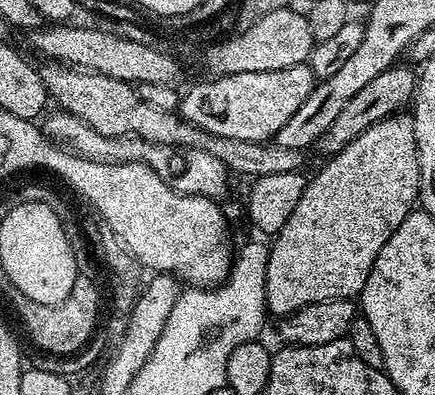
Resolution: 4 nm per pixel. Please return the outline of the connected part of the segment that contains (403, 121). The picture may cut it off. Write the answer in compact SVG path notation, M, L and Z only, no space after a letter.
M413 115L386 116L381 122L369 126L325 164L315 177L312 175L308 179L301 202L297 202L293 214L289 214L289 222L285 222L270 241L265 298L272 317L288 316L313 302L345 300L362 293L381 247L416 207L419 198L419 163Z

